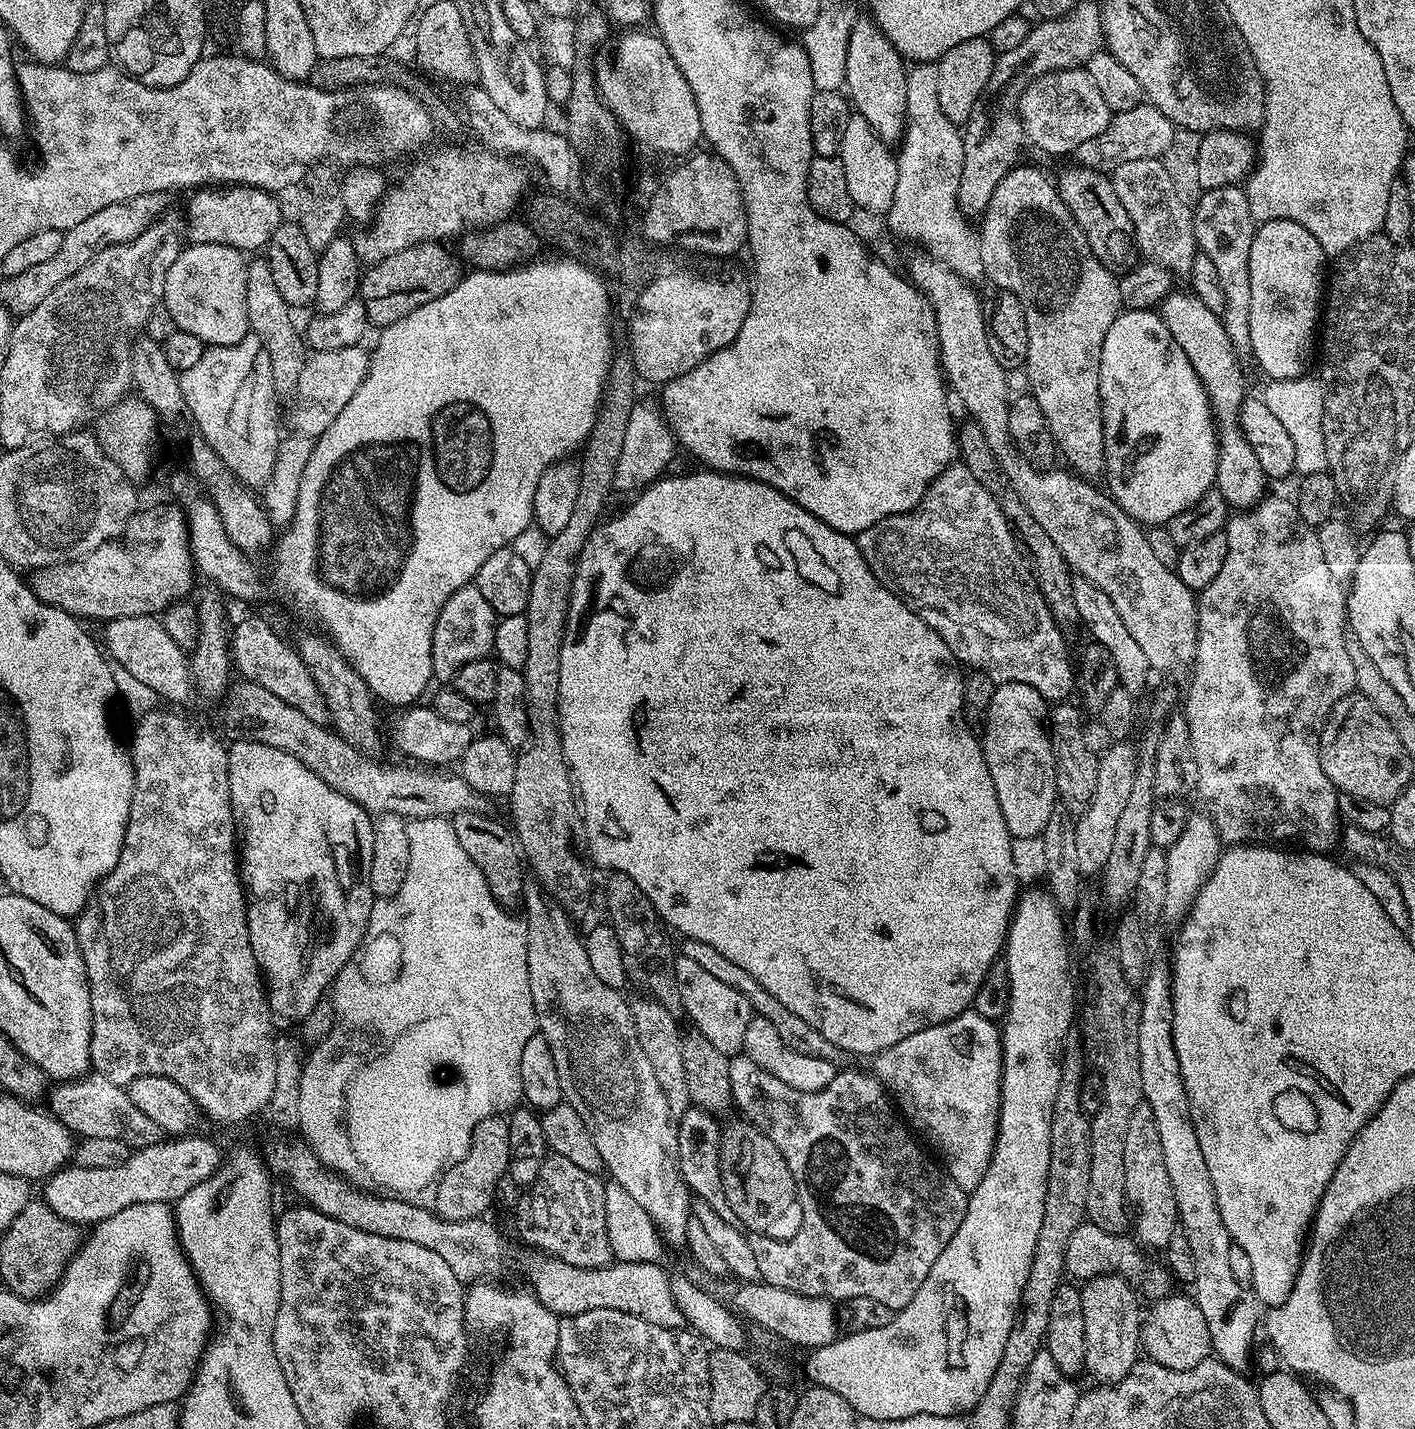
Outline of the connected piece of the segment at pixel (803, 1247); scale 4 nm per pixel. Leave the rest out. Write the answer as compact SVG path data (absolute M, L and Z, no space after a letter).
M736 1054L730 1059L730 1090L732 1091L732 1104L735 1107L740 1107L739 1115L762 1129L770 1138L770 1142L774 1142L774 1146L778 1146L782 1158L786 1158L786 1166L790 1166L790 1174L796 1183L798 1209L800 1208L800 1229L789 1240L775 1240L772 1234L748 1236L750 1250L754 1250L754 1258L758 1261L760 1280L775 1288L790 1290L804 1296L824 1297L825 1300L831 1302L839 1302L838 1300L849 1302L856 1298L869 1296L895 1310L905 1308L910 1302L910 1298L914 1298L914 1294L918 1294L918 1286L922 1286L922 1282L926 1282L934 1262L938 1262L938 1258L942 1254L942 1250L946 1250L950 1238L954 1238L954 1234L958 1234L958 1226L962 1226L962 1218L966 1218L969 1193L964 1192L962 1186L958 1186L955 1175L949 1174L935 1159L932 1161L920 1149L921 1141L915 1135L912 1137L908 1133L909 1125L898 1115L884 1085L876 1079L871 1071L859 1072L856 1066L849 1066L837 1071L834 1082L830 1082L830 1086L826 1086L826 1090L817 1092L794 1090L794 1086L786 1086L786 1082L781 1082L780 1079L774 1078L774 1074L768 1074L766 1070L762 1070L762 1066L758 1066L758 1062L754 1062L750 1057Z

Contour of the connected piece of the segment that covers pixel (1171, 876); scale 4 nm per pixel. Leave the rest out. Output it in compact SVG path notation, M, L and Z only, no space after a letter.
M1189 811L1186 826L1178 837L1178 842L1166 850L1166 902L1164 903L1163 919L1183 921L1196 901L1196 895L1210 878L1216 868L1222 851L1222 841L1212 817L1207 811Z

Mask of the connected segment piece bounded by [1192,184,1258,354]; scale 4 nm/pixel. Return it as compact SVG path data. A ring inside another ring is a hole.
M1231 184L1225 188L1209 188L1199 193L1200 201L1192 208L1194 238L1199 251L1214 262L1226 294L1222 313L1224 329L1237 353L1251 353L1250 342L1250 246L1256 237L1258 221L1250 214L1248 193L1243 187Z

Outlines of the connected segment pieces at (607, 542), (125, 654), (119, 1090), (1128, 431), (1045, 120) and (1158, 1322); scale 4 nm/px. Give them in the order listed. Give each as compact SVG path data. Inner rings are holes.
M711 470L699 471L688 472L685 476L665 475L639 494L633 495L629 499L632 501L617 516L609 515L596 525L576 563L568 603L568 620L564 624L564 641L560 647L558 719L560 745L564 747L568 771L582 805L582 832L586 837L586 847L591 859L597 865L600 863L604 870L621 872L634 878L642 894L650 898L654 910L673 933L681 932L681 937L714 946L718 954L730 958L730 962L742 966L742 970L750 970L750 975L758 978L758 982L762 982L762 986L766 986L766 990L770 990L770 994L774 994L774 998L778 998L778 1002L782 1002L786 1010L798 1014L798 1018L806 1018L810 1026L814 1026L818 1034L824 1035L828 1041L834 1042L834 1046L852 1053L856 1058L868 1055L871 1057L877 1052L893 1048L895 1044L902 1042L902 1038L918 1030L953 1020L961 1012L969 1011L972 1008L972 999L978 994L990 966L1001 959L1006 948L1008 925L1012 923L1012 914L1018 899L1018 881L1012 861L1013 837L1007 830L1006 818L999 805L998 792L984 757L984 745L977 733L976 736L972 733L972 728L964 717L966 676L950 646L946 646L946 642L942 642L933 628L926 626L926 622L922 622L918 614L911 612L903 600L895 596L874 575L866 558L862 558L862 550L849 533L826 526L826 522L802 510L798 502L774 490L774 486L749 480L747 476L730 476L727 472Z
M132 615L130 618L114 619L107 623L106 628L108 628L108 648L106 644L106 650L109 657L119 667L130 670L130 674L134 674L134 678L138 678L138 682L150 686L150 690L154 690L161 701L173 700L174 703L180 704L183 700L193 698L194 687L189 657L185 650L170 638L163 623L156 616Z
M89 1074L80 1077L79 1080L66 1080L55 1085L56 1088L47 1093L47 1107L51 1109L57 1120L65 1122L73 1122L84 1124L82 1130L84 1136L93 1136L94 1138L118 1138L118 1142L126 1142L129 1148L139 1150L150 1146L151 1144L161 1143L162 1133L160 1127L153 1122L152 1119L146 1118L146 1114L142 1114L142 1110L138 1110L138 1106L134 1106L134 1102L130 1102L127 1091L121 1085L110 1082L110 1078L99 1074Z
M1121 311L1114 318L1110 330L1106 330L1106 342L1102 342L1102 358L1100 359L1100 401L1102 402L1102 426L1104 427L1104 474L1103 479L1108 480L1106 491L1115 500L1116 505L1141 526L1167 525L1174 514L1182 514L1202 494L1206 494L1216 483L1216 463L1218 462L1218 444L1216 442L1216 421L1212 419L1212 408L1208 404L1208 395L1186 354L1182 354L1182 346L1174 342L1170 330L1162 322L1162 318L1155 311L1134 312Z
M1084 66L1048 72L1045 76L1035 77L1031 82L1025 83L1018 111L1025 137L1052 156L1075 153L1082 142L1098 138L1098 134L1107 130L1114 115L1102 99L1098 86L1094 86L1094 78L1090 78L1087 67Z
M1169 1294L1159 1297L1153 1304L1156 1305L1149 1312L1147 1309L1140 1326L1140 1343L1147 1359L1170 1370L1190 1370L1190 1366L1198 1366L1198 1362L1213 1355L1210 1326L1191 1295Z

